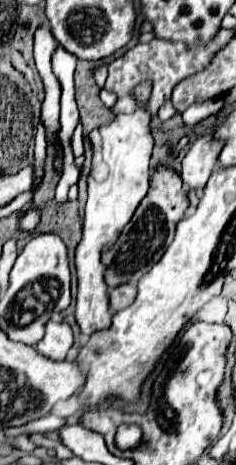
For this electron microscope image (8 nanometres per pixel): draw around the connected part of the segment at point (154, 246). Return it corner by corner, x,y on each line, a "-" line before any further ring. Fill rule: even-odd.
170,164
152,168
152,184
148,194
144,196
132,220
124,226
124,232
120,232
112,248
102,252
102,264
106,266
104,282
108,284
108,288
138,282
146,272
150,272
150,268
162,258
164,250
172,242
176,224
184,216
186,208
188,208
188,196
182,192
182,178
170,168

